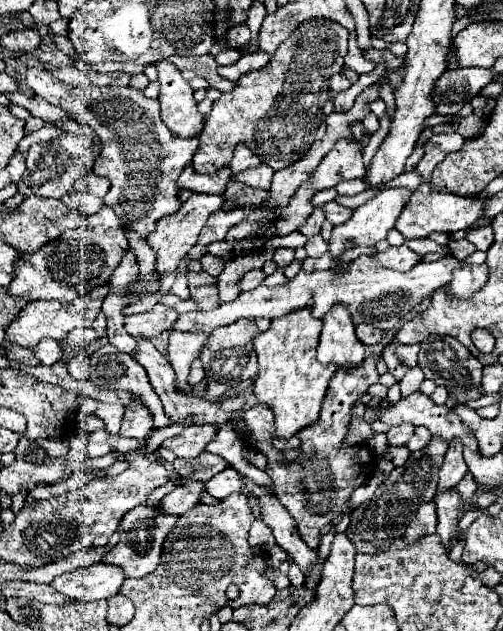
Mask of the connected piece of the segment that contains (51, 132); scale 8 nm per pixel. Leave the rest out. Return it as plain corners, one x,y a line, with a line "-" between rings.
44,125
42,129
38,129
38,131
30,133
30,135
26,135
26,137
20,141
20,145
18,145
18,151
26,153
26,149
28,149
30,145
34,145
34,143
40,143
40,141
50,141
50,139
54,139
54,137
60,137
62,133
64,133
62,129
56,129
56,127

